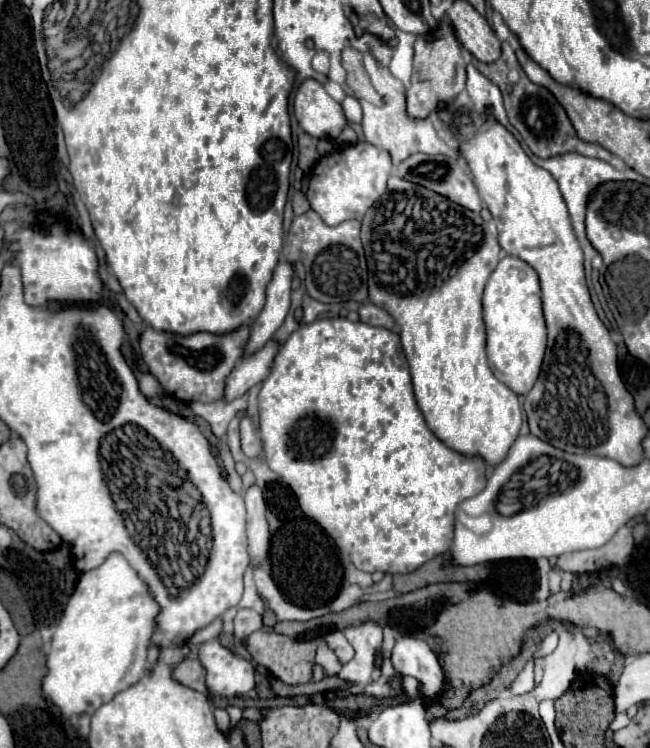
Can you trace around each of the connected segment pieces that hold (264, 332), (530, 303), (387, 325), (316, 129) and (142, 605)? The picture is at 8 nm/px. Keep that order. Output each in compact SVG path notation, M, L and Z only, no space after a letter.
M278 263L272 281L266 291L266 303L250 327L250 341L246 345L246 355L260 349L284 323L284 317L290 309L290 291L292 291L292 263Z
M506 255L486 283L482 305L488 333L488 365L494 377L498 377L514 393L526 395L534 387L546 351L546 323L536 271L526 261Z
M370 301L364 303L358 313L360 313L360 321L364 321L364 323L368 323L368 325L384 327L384 329L394 329L394 327L396 327L394 319L392 319L384 309L380 309L378 305L374 305L374 303L370 303Z
M308 79L298 87L294 97L294 115L298 125L318 139L338 139L342 129L348 125L342 105L336 103L324 91L324 85L314 79Z
M110 553L106 561L86 573L82 573L64 615L52 637L52 651L48 655L48 675L44 677L42 691L62 711L62 717L74 717L80 713L90 713L92 731L92 713L108 703L116 693L126 691L146 675L146 657L152 645L152 635L156 631L156 617L160 609L154 597L150 595L148 585L138 577L122 553Z

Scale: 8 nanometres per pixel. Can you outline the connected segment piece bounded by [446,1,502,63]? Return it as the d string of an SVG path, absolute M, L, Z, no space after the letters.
M454 1L446 19L454 27L462 47L468 49L478 61L492 63L500 57L502 41L496 37L486 17L480 15L468 1Z

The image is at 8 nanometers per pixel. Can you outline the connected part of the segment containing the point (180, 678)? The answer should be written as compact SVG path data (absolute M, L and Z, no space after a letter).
M186 657L186 661L182 661L174 671L172 671L172 679L178 681L184 687L190 687L194 691L200 691L204 695L208 695L206 683L204 683L206 671L204 667L196 661L196 657Z

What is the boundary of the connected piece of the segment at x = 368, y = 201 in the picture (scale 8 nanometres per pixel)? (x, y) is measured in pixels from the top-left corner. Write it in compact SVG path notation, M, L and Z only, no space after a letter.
M360 141L356 145L340 147L334 153L322 157L318 165L314 167L314 175L310 177L308 187L308 203L310 207L322 217L326 225L340 225L348 219L362 219L366 209L382 197L386 191L386 181L392 173L392 159L390 153L384 149L378 149L376 145L370 145L366 141Z

